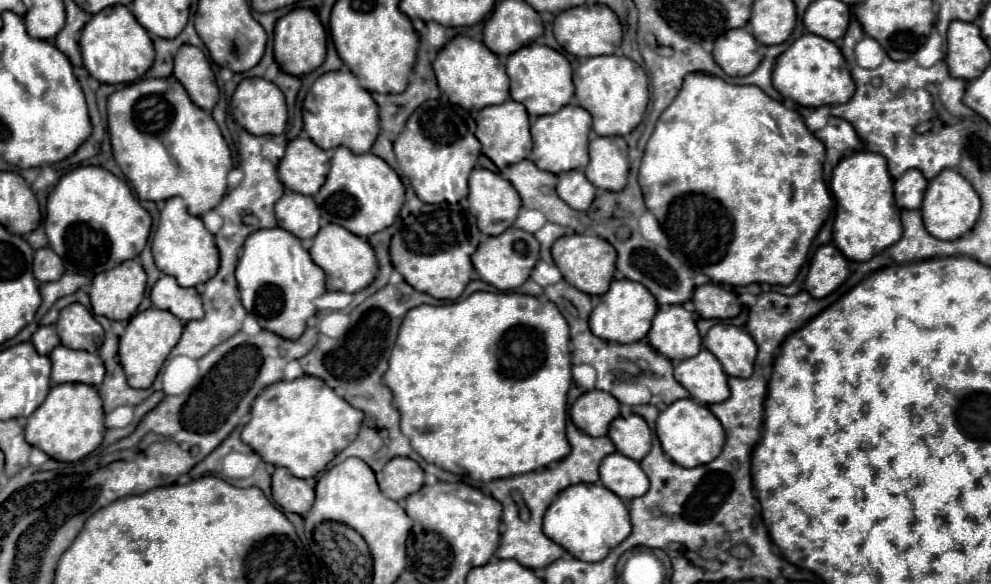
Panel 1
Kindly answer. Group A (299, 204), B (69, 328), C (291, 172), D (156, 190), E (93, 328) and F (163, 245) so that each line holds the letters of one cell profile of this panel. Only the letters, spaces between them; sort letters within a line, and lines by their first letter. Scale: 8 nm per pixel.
A
B E
C
D
F

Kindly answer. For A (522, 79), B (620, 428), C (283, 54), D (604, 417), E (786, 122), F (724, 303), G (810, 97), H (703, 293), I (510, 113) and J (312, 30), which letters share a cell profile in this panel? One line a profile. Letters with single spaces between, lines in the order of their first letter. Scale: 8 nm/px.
A
B
C J
D
E
F H
G
I

